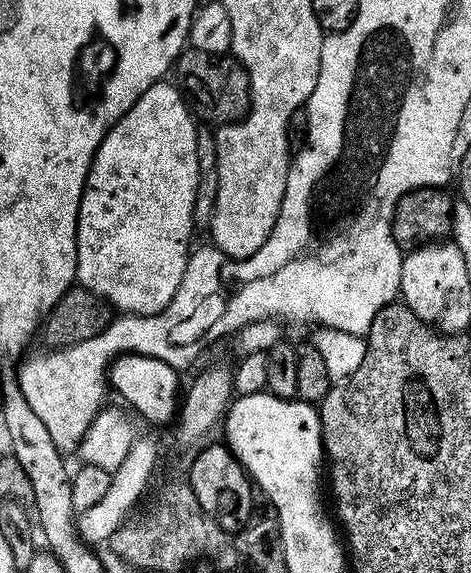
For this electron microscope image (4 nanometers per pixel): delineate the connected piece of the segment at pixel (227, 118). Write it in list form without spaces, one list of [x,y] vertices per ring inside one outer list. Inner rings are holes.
[[[184,48],[173,66],[173,77],[178,88],[185,94],[190,108],[200,118],[203,116],[205,120],[212,121],[212,123],[207,122],[212,126],[218,127],[242,121],[251,112],[249,75],[234,56]]]

